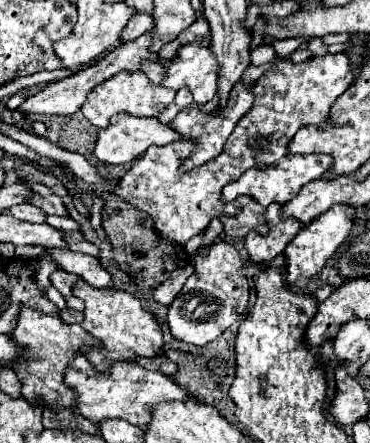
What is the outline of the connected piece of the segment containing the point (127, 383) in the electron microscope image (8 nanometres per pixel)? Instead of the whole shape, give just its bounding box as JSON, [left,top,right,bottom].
[65,353,189,427]

